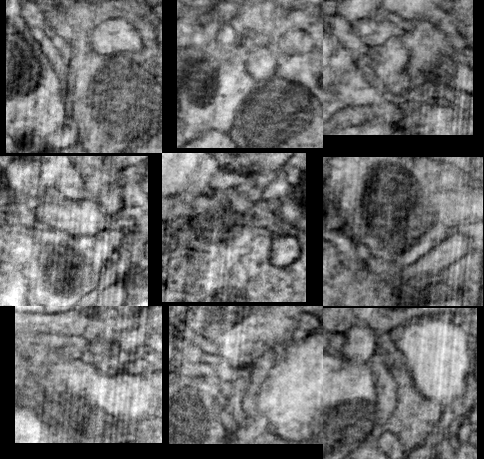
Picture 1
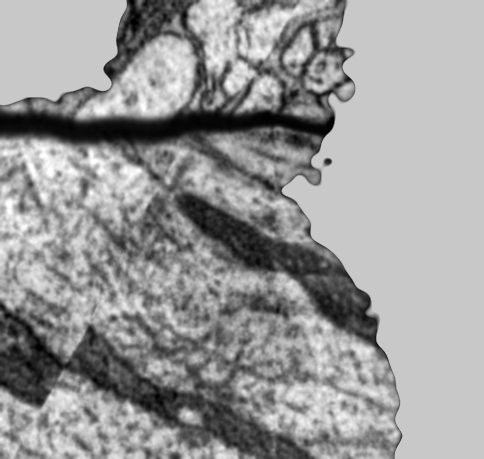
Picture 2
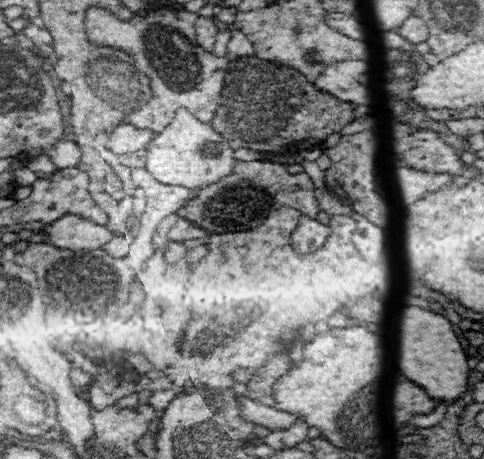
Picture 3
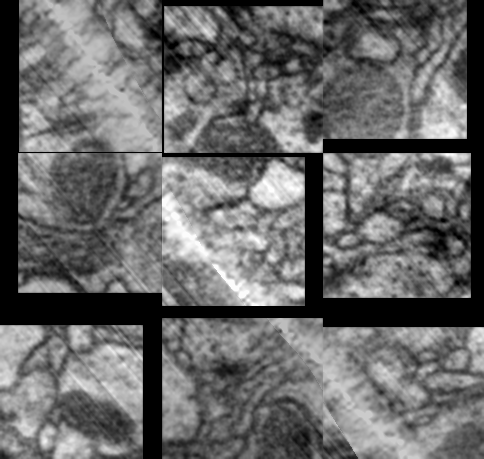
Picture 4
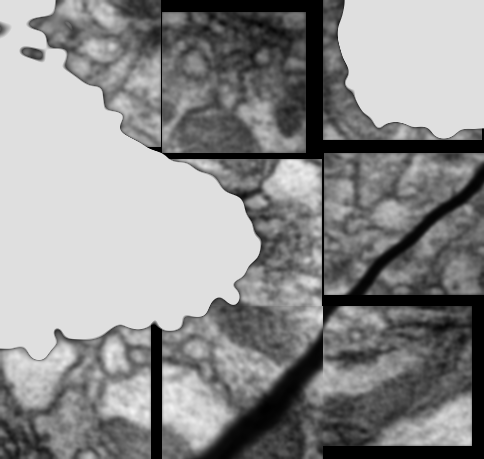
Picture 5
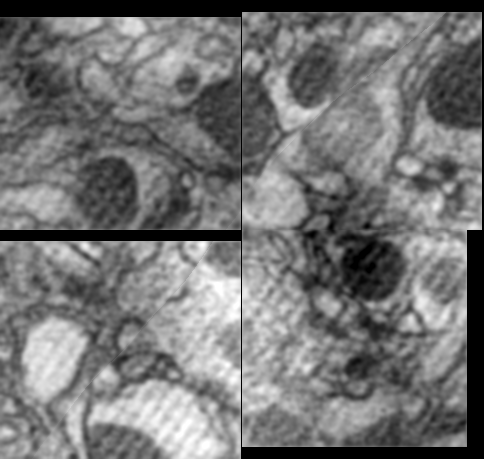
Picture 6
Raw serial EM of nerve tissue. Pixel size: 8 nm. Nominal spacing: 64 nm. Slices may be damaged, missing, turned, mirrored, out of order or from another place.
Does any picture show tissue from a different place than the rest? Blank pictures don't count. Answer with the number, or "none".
2

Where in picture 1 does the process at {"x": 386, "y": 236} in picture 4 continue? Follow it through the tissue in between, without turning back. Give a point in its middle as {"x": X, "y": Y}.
{"x": 76, "y": 218}

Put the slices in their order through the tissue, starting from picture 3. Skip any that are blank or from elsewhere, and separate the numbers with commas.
3, 6, 1, 5, 4

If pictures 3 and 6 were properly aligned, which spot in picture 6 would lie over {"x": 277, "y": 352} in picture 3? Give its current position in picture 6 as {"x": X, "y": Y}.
{"x": 229, "y": 402}

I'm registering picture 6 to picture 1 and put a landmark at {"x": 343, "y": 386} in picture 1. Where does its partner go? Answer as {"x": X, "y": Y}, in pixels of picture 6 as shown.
{"x": 117, "y": 412}

